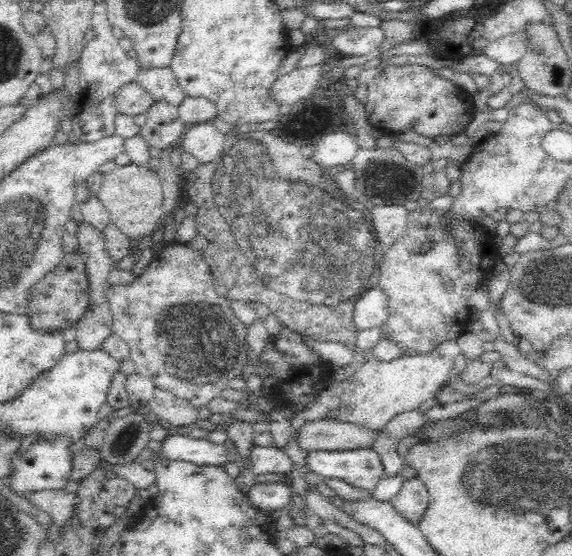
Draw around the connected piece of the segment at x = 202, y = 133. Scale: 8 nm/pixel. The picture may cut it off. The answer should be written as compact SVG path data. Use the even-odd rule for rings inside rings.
M211 121L189 125L179 146L198 159L199 163L213 162L221 153L228 136L216 129Z

